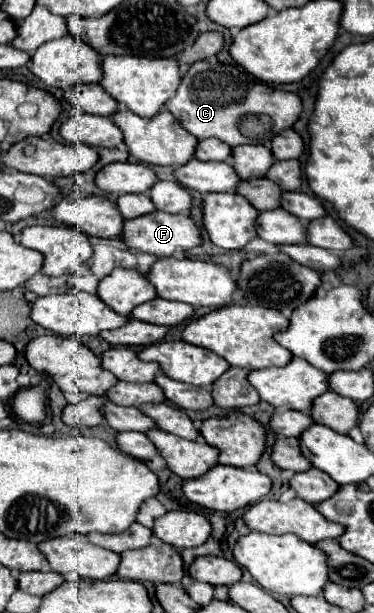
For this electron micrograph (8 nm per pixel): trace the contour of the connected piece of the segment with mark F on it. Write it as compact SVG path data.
M150 212L140 218L124 220L124 230L120 240L130 250L140 250L146 254L152 254L156 258L168 258L176 252L186 252L200 244L200 230L198 226L186 216L186 214L166 214L166 212Z

